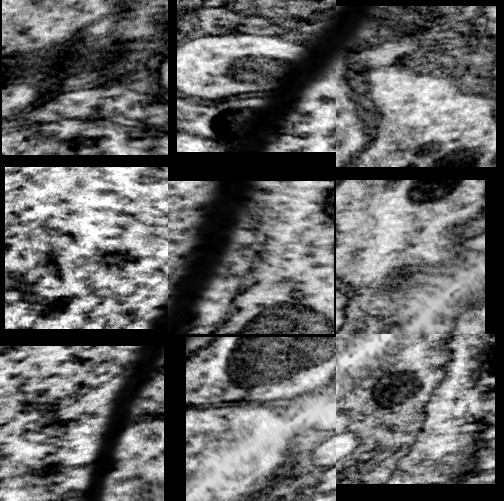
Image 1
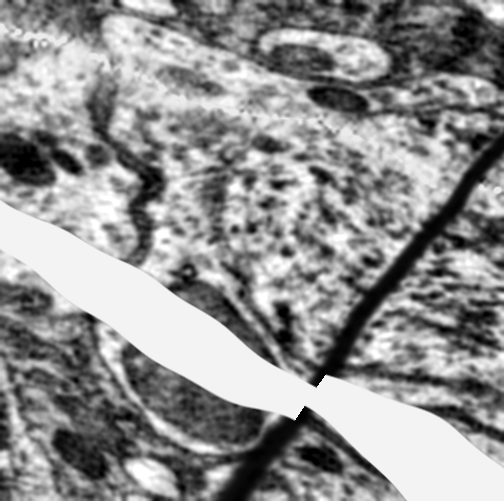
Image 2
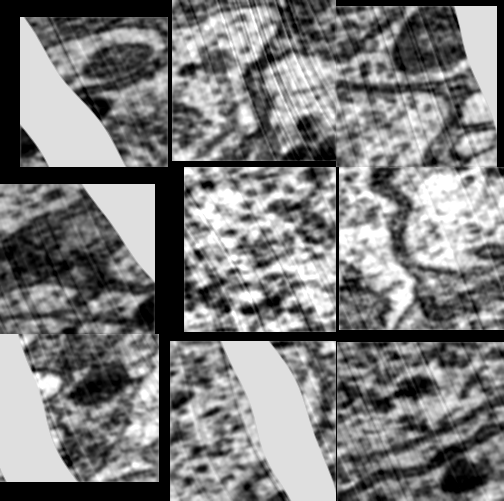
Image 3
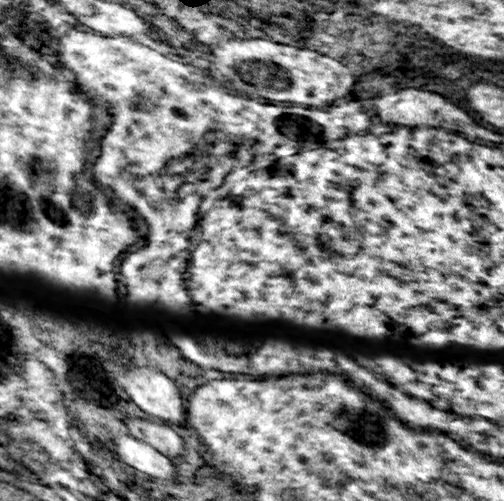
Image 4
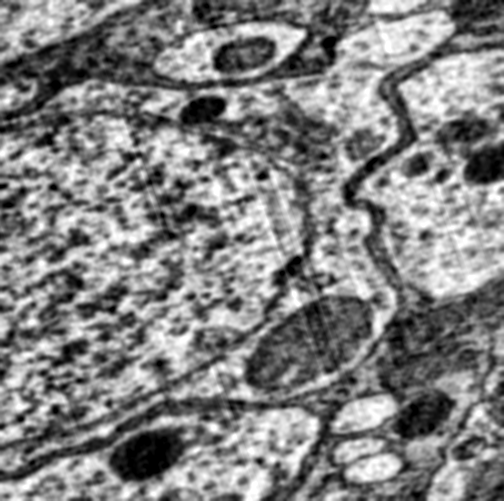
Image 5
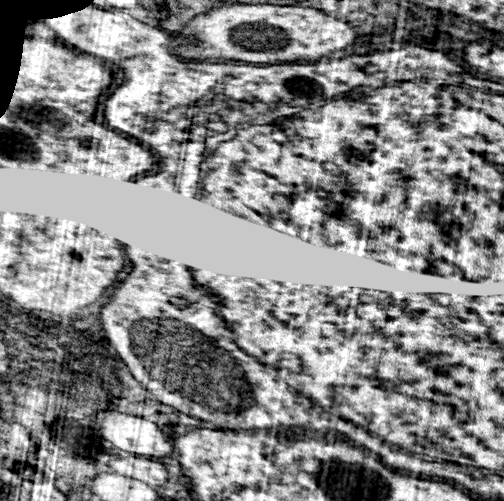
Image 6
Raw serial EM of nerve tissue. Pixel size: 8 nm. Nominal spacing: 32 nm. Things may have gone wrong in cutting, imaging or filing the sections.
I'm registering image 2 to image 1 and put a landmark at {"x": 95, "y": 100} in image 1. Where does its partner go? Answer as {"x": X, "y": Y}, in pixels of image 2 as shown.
{"x": 462, "y": 87}

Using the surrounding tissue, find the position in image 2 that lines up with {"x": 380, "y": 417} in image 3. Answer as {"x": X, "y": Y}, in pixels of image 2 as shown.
{"x": 447, "y": 342}

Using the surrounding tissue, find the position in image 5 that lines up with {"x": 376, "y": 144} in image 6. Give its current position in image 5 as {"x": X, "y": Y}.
{"x": 131, "y": 172}

